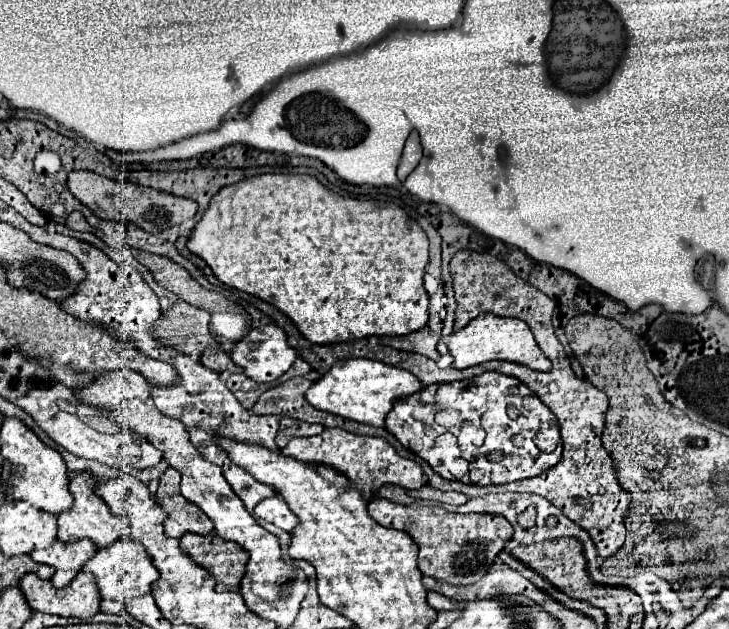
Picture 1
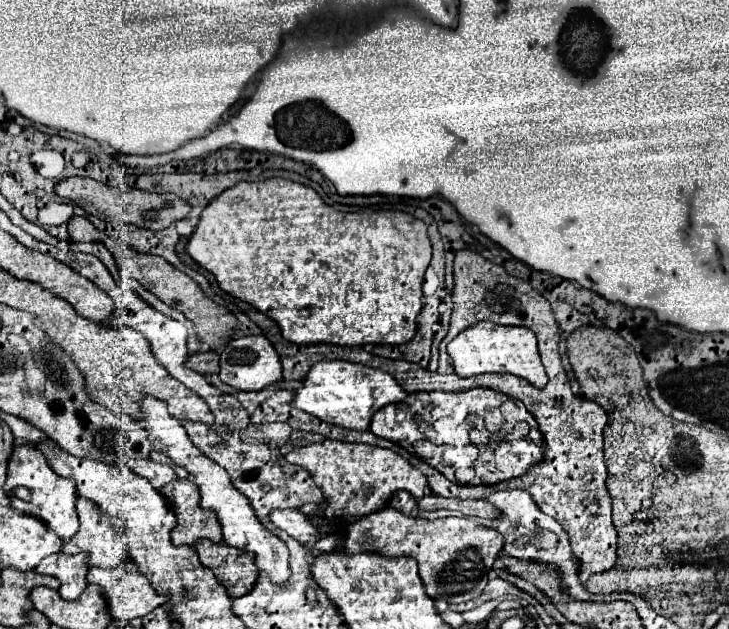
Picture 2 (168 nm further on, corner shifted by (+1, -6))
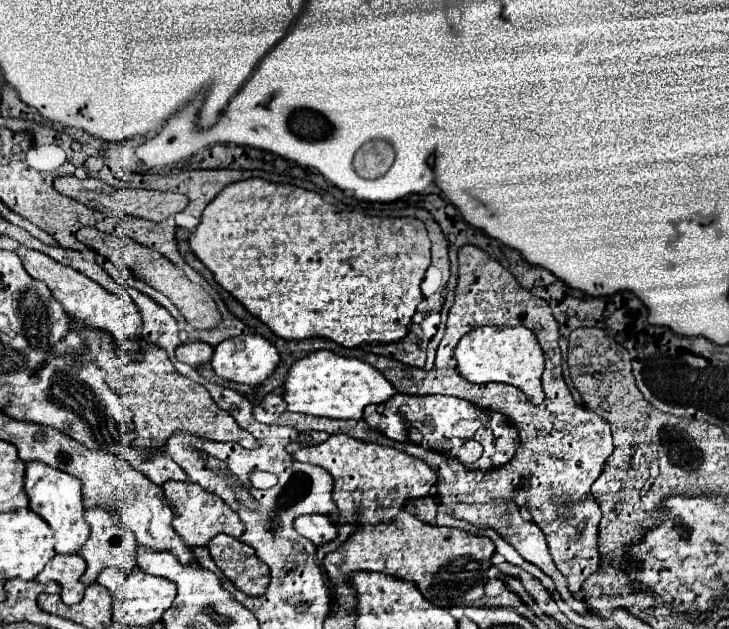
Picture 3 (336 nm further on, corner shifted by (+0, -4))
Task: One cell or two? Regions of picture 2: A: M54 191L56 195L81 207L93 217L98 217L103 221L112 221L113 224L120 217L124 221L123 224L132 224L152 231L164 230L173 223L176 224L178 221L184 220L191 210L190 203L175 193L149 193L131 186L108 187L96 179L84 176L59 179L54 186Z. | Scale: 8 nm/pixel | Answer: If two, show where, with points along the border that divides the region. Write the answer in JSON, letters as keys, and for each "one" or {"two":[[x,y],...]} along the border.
{"A":"one"}

